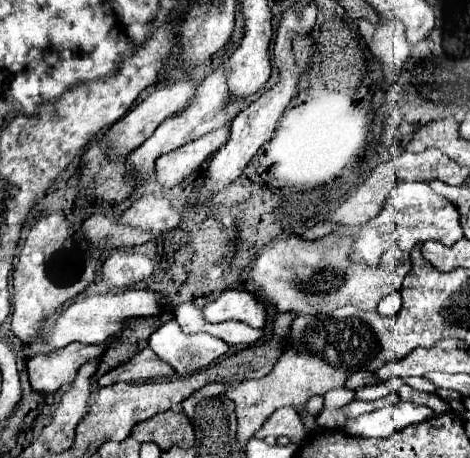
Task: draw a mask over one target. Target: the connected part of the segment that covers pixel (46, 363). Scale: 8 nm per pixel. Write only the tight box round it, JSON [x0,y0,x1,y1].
[27,342,103,392]

